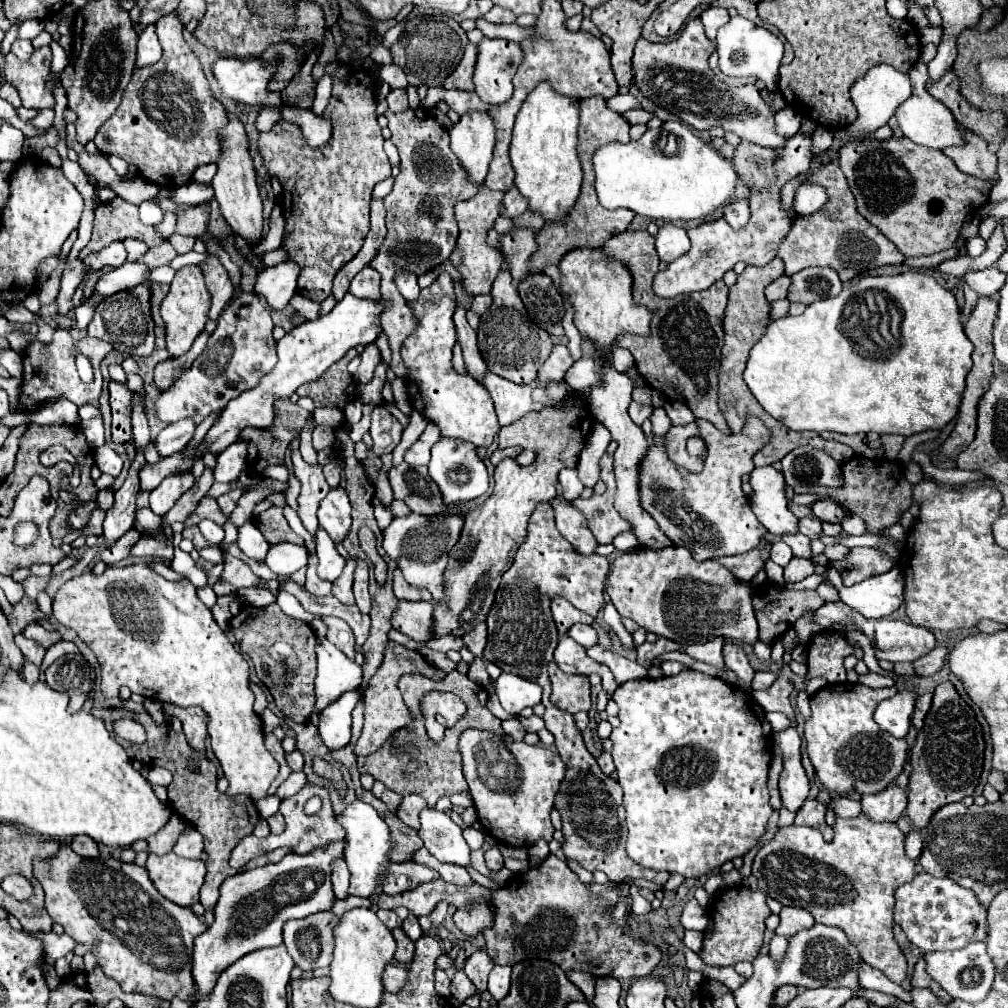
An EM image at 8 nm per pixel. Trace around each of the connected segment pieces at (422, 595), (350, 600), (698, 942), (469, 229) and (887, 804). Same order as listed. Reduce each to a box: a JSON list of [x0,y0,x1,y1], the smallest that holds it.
[[394,570,432,600],[332,560,356,604],[684,930,702,956],[450,188,502,294],[862,782,908,822]]

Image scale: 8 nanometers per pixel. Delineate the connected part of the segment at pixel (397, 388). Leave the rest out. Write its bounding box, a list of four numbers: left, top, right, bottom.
[390,378,410,416]

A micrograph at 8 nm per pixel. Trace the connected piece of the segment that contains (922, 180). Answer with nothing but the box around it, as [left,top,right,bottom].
[838,138,994,256]

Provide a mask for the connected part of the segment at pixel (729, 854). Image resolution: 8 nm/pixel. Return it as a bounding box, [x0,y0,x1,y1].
[610,670,772,878]

